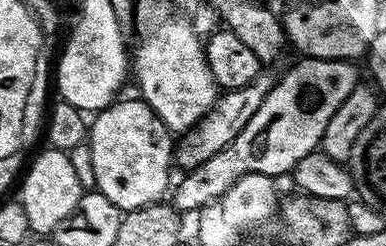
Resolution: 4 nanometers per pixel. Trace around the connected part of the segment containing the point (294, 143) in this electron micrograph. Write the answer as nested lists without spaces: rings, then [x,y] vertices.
[[[309,57],[299,58],[299,63],[295,67],[290,67],[275,82],[274,88],[264,97],[262,104],[252,113],[252,121],[240,129],[240,133],[229,143],[216,157],[210,157],[192,171],[185,172],[182,180],[173,188],[174,199],[172,205],[179,213],[197,212],[208,203],[213,203],[221,199],[222,194],[232,186],[236,180],[241,179],[243,175],[255,175],[257,171],[264,173],[267,177],[279,177],[278,175],[289,176],[294,170],[294,166],[304,157],[308,157],[313,151],[319,150],[324,129],[328,129],[328,121],[340,105],[352,93],[354,87],[359,86],[358,71],[353,62],[348,59],[311,59]]]

